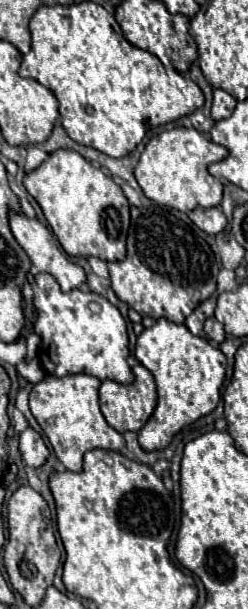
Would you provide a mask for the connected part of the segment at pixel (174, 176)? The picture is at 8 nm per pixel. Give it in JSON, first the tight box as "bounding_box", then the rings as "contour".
{"bounding_box":[135,127,227,213],"contour":[[[177,127],[149,139],[135,167],[135,179],[145,197],[157,205],[179,209],[183,213],[195,207],[217,207],[223,199],[223,183],[207,173],[207,167],[227,157],[227,149],[205,139],[199,131]]]}

